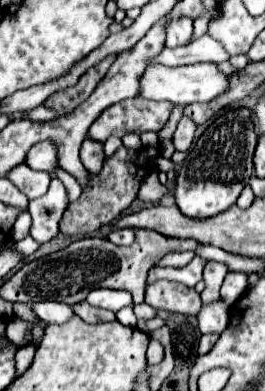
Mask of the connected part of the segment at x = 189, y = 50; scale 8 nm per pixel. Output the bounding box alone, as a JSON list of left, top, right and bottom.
[147,35,229,67]

